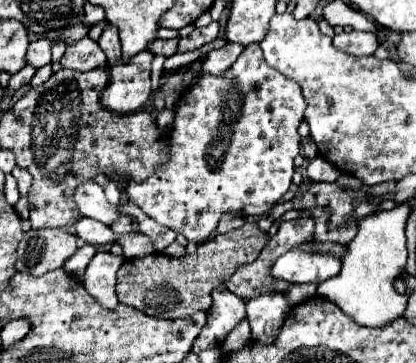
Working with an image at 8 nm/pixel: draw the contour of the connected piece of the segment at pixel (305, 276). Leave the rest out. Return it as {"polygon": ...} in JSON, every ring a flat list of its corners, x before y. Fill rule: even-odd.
{"polygon":[[294,248,280,256,272,268,272,276,292,284,320,284,330,276,338,276,340,260,332,254,306,254]]}

